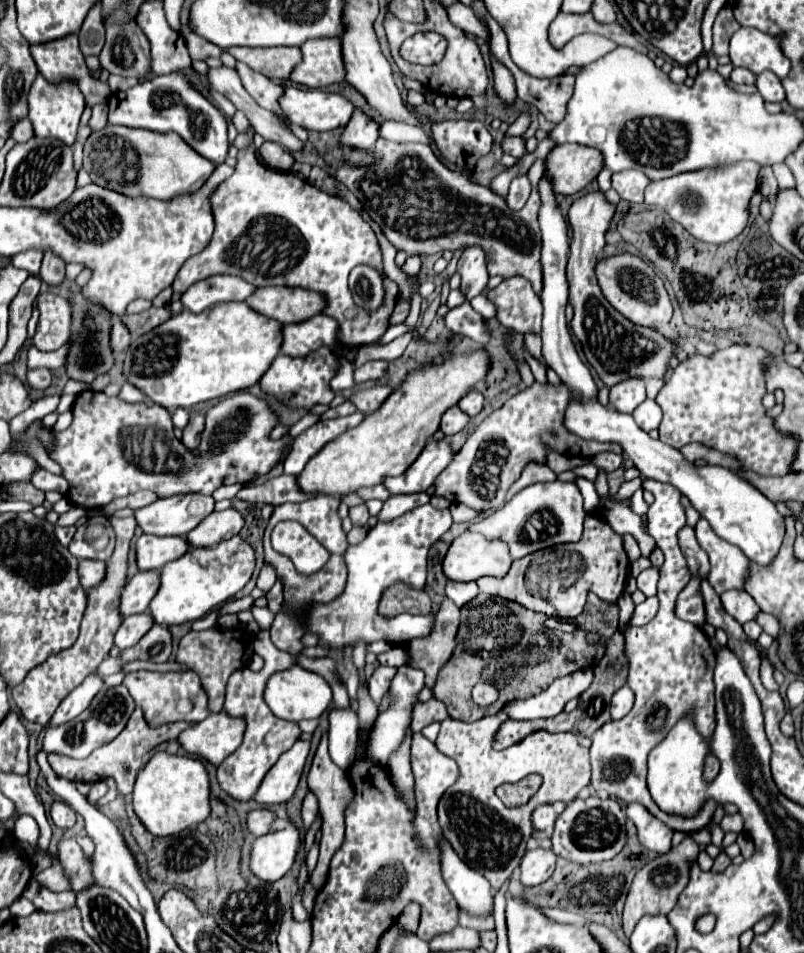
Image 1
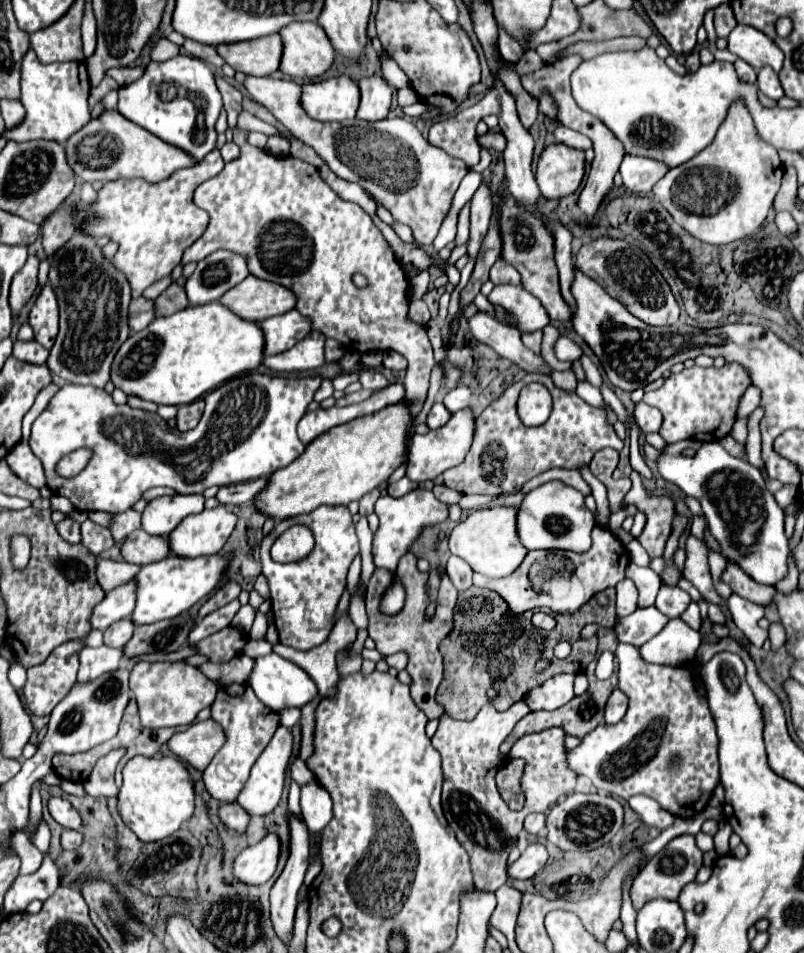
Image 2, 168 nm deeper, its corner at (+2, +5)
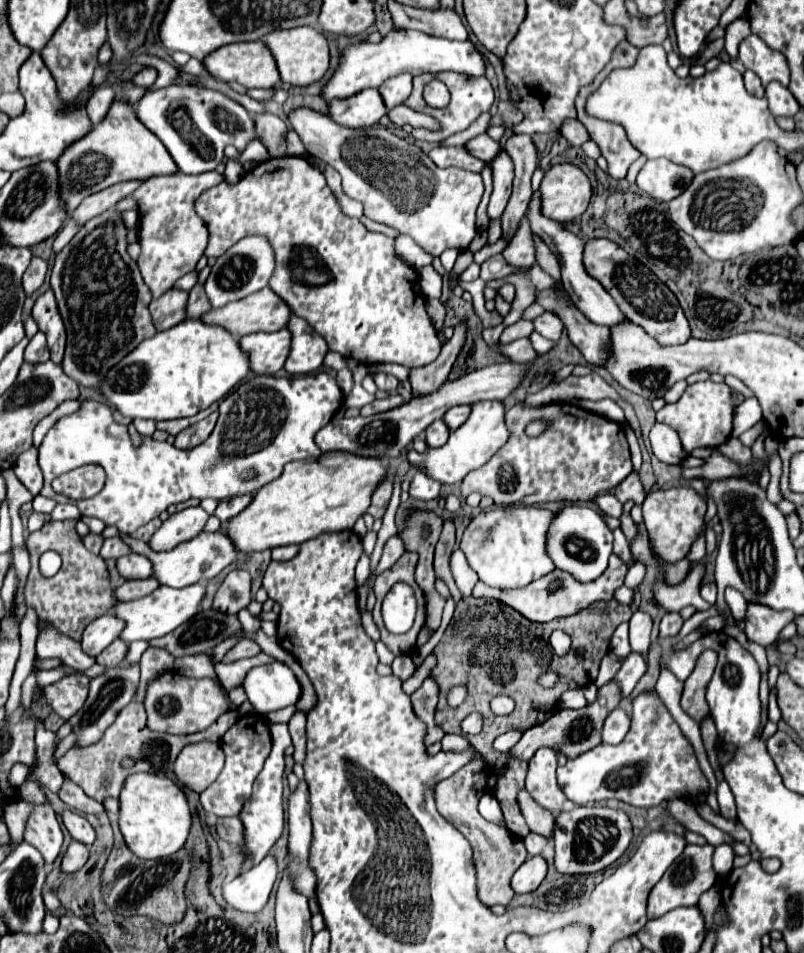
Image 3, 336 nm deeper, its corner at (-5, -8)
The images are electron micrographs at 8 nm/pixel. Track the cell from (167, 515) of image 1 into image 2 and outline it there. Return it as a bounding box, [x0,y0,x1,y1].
[142,495,204,535]

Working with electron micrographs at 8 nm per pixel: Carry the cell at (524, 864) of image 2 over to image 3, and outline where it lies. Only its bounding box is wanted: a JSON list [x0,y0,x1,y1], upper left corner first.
[511,856,547,894]

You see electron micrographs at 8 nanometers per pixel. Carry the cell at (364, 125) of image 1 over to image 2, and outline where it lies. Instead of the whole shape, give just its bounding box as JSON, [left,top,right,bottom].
[356,77,394,121]

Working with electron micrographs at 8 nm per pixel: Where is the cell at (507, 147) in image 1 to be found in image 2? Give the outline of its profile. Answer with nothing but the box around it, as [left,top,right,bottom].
[478,131,506,153]

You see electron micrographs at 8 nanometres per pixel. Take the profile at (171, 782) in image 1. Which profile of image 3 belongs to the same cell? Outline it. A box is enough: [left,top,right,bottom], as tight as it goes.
[119,774,191,860]

